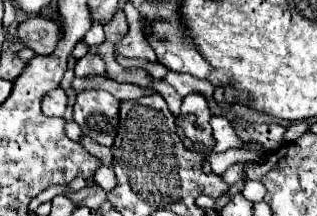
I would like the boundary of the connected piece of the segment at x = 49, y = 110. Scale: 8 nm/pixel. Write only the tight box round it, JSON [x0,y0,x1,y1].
[43,88,67,116]

